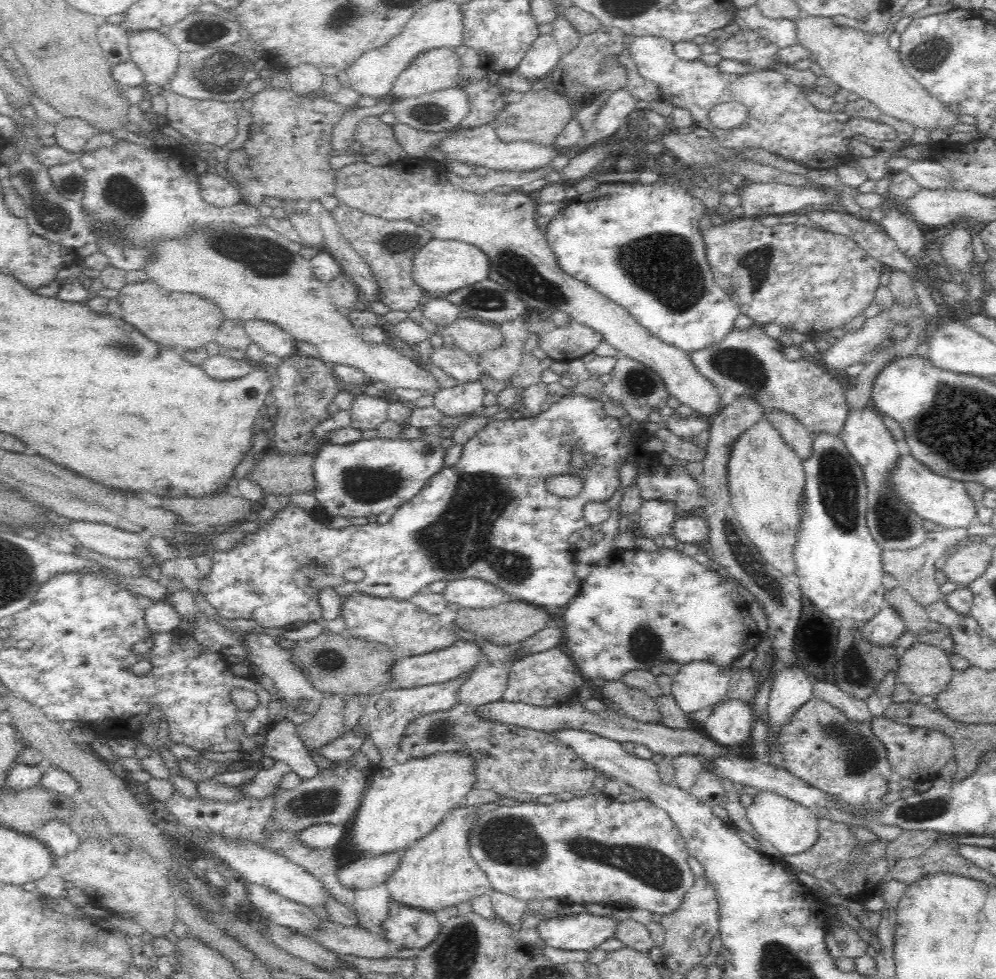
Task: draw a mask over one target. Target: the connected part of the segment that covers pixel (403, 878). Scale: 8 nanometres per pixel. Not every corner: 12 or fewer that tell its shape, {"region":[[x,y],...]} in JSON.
{"region":[[480,804],[453,808],[403,849],[391,900],[436,912],[489,894],[470,833]]}

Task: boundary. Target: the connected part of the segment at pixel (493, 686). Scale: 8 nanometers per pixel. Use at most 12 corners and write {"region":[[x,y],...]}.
{"region":[[486,661],[460,684],[457,704],[503,701],[508,664]]}

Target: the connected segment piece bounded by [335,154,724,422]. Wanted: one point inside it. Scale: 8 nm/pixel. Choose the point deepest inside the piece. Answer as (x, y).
(503, 226)

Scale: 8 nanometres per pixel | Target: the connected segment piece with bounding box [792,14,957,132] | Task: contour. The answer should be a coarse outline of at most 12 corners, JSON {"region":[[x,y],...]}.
{"region":[[794,18],[829,82],[912,128],[956,115],[906,72],[882,33]]}

